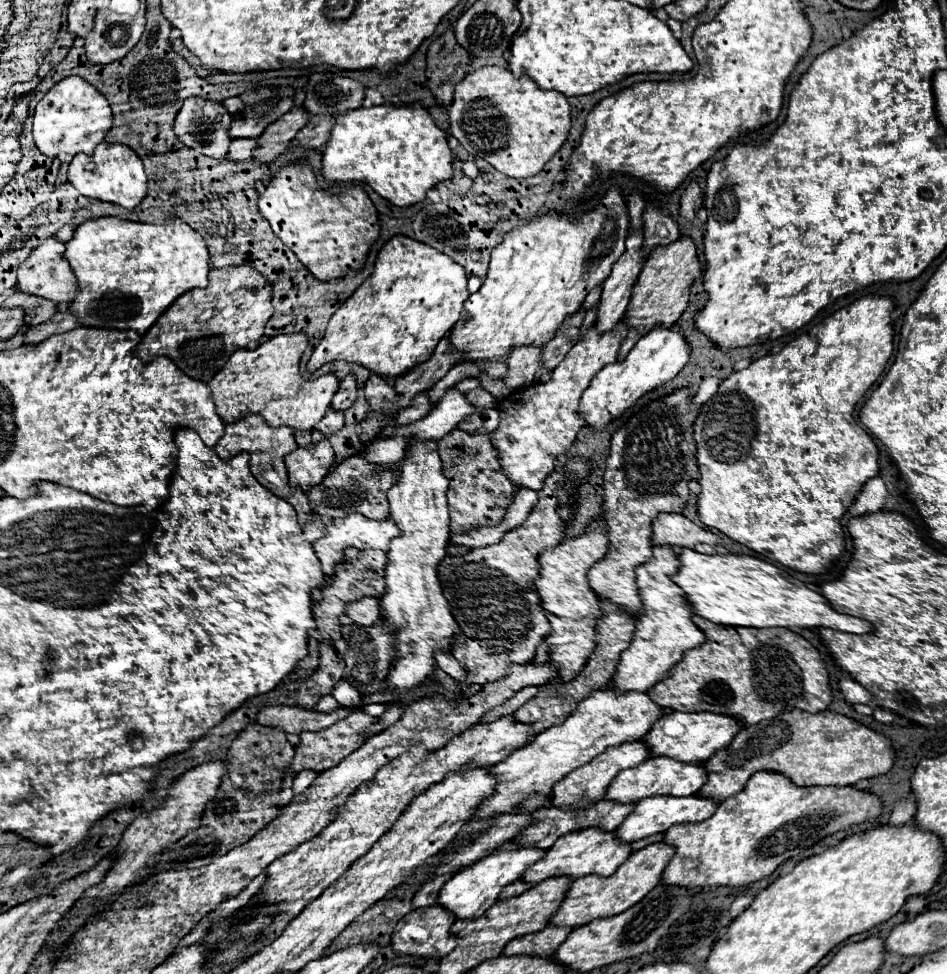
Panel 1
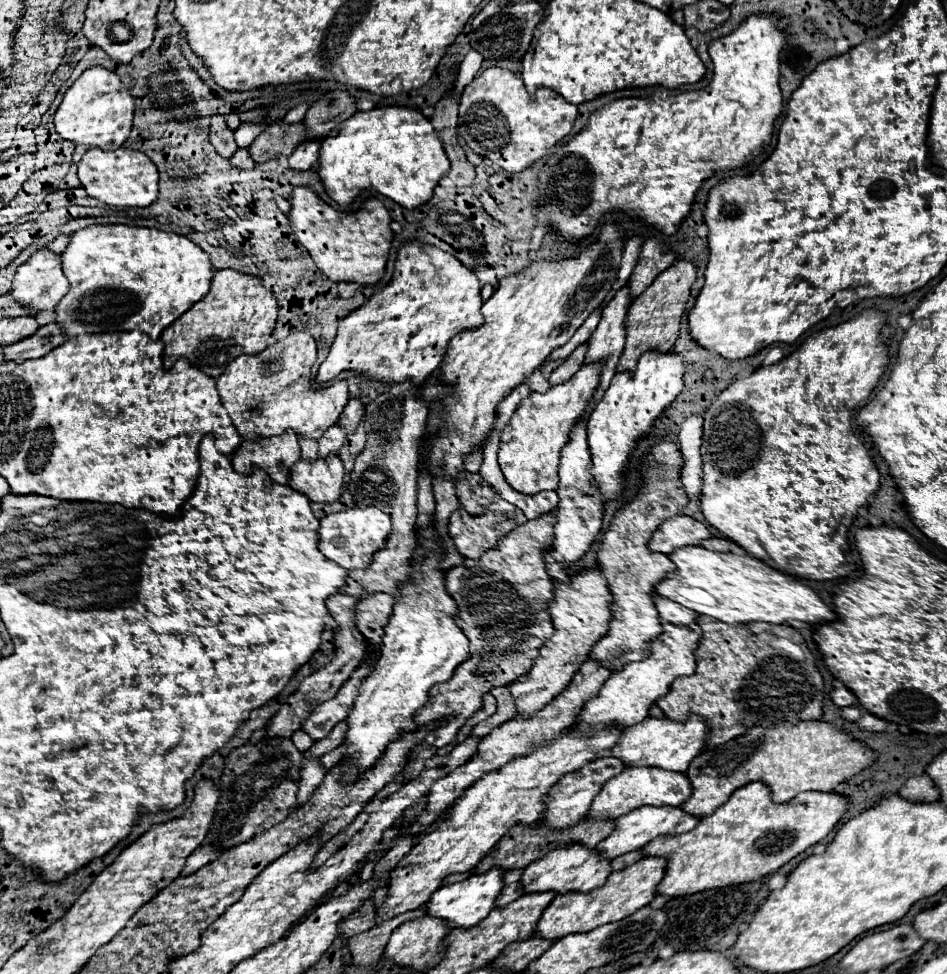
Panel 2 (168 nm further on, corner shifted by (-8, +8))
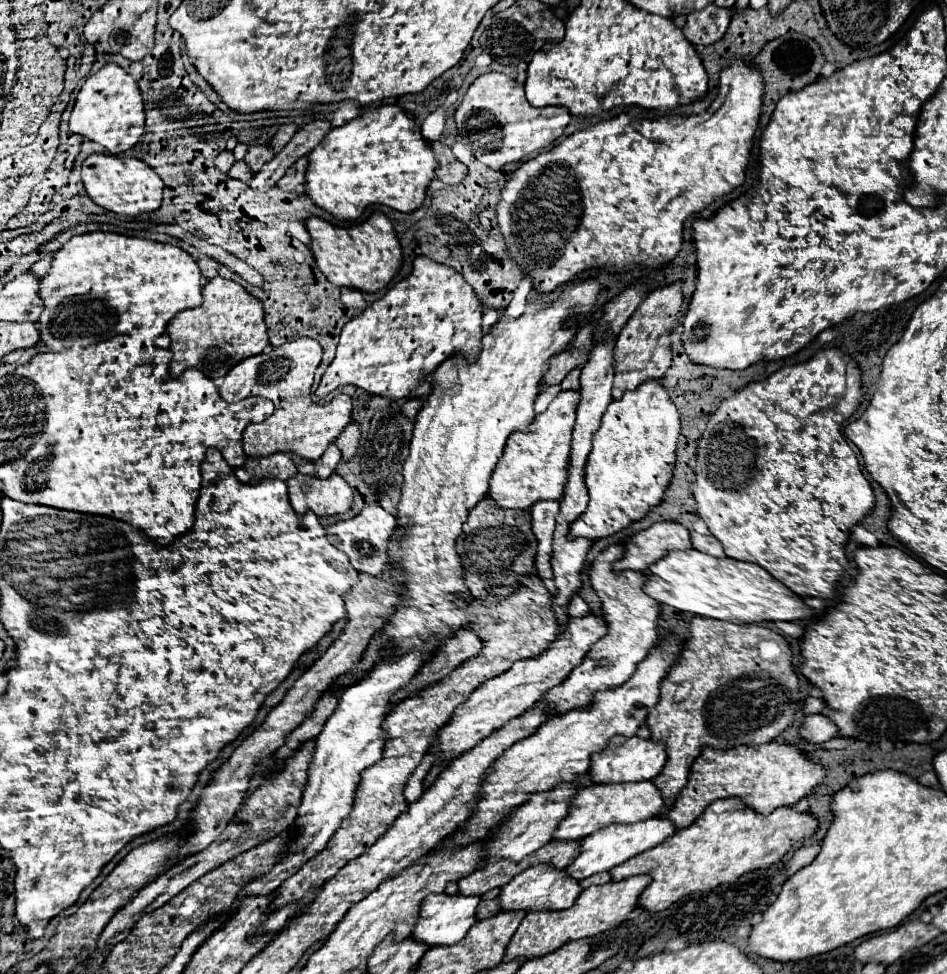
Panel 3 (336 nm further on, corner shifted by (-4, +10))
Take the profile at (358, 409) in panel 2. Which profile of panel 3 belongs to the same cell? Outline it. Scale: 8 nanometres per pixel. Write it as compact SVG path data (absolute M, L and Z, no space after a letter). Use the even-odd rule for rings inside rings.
M350 422L350 426L346 426L344 434L340 434L340 438L336 440L336 446L340 448L344 460L352 460L356 456L358 442L360 442L360 428L354 422Z

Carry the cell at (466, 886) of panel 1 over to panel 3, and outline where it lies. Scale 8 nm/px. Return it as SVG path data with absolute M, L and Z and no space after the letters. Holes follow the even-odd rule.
M428 894L428 898L424 898L420 902L420 914L416 920L416 926L412 928L412 938L416 938L416 942L424 942L428 946L452 946L458 944L466 932L470 930L470 926L476 922L476 908L478 908L480 896L448 896L448 894Z

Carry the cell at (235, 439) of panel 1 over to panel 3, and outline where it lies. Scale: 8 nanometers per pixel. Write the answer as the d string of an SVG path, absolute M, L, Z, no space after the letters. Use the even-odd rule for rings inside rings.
M272 454L268 458L248 458L242 468L234 470L234 476L244 484L258 484L266 478L290 480L296 472L290 454Z

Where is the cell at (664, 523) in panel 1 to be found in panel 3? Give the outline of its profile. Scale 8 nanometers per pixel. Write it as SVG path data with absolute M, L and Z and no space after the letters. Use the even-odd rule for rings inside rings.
M658 522L626 542L626 554L614 562L614 570L640 570L644 572L648 564L660 560L670 550L688 550L690 532L676 522Z

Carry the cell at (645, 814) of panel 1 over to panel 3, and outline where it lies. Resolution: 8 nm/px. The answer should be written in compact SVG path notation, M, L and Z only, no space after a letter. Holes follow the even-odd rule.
M648 818L644 822L628 824L628 826L608 826L604 830L596 830L596 834L590 834L580 842L580 852L578 856L568 864L566 874L574 880L584 880L592 874L612 870L618 864L624 864L626 860L634 858L636 854L658 846L662 840L672 836L676 830L668 818Z

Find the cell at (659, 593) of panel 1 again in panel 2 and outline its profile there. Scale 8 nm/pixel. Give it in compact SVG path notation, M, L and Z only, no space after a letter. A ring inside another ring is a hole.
M654 594L652 600L660 612L660 622L664 628L662 634L648 642L646 648L648 654L642 660L626 664L622 670L618 670L606 680L604 688L600 690L600 696L596 696L596 700L590 700L590 704L584 706L584 712L580 712L576 728L588 730L588 728L602 728L604 724L620 724L628 728L648 716L650 704L668 692L676 676L692 674L696 670L694 650L698 648L698 640L702 636L702 630L696 624L698 614L660 594Z

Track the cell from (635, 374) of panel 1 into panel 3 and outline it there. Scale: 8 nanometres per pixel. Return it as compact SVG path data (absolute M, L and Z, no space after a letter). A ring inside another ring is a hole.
M648 380L632 392L624 392L622 400L614 400L602 418L600 430L594 434L592 452L584 468L584 482L590 494L590 502L588 502L586 512L578 520L572 522L568 538L572 540L588 538L592 542L600 538L608 538L628 528L630 524L642 520L652 508L662 504L664 492L670 486L672 474L674 474L678 436L680 436L678 410L658 380Z

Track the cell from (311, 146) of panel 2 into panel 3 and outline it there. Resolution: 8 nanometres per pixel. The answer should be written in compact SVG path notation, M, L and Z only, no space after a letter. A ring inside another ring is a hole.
M300 158L290 166L290 170L284 174L284 178L278 182L280 190L290 190L296 192L304 184L304 174L306 174L306 158Z

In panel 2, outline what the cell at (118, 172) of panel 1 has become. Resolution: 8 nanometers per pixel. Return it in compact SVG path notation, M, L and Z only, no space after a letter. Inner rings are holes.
M120 146L120 150L86 150L84 158L78 164L78 178L86 188L88 196L112 204L112 206L150 206L158 198L158 170L154 162L140 150Z

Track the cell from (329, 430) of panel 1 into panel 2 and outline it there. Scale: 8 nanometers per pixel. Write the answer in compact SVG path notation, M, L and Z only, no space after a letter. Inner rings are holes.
M332 424L332 426L324 432L324 436L318 440L318 444L320 444L320 456L324 458L324 456L328 456L330 452L338 452L338 450L342 448L344 440L346 440L346 430L340 428L340 424Z

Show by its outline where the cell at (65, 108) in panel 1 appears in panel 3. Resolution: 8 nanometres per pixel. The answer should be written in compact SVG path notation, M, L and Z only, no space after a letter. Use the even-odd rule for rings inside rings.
M106 64L100 72L86 78L82 90L78 92L76 106L70 116L70 130L102 144L110 154L122 154L140 142L144 122L144 100L138 82L118 64Z

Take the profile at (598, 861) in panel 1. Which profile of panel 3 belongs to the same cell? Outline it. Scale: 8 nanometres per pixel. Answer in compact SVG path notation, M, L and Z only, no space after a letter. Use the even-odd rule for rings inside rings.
M532 866L512 878L502 890L500 890L500 906L502 910L564 910L576 902L576 896L580 894L580 886L576 880L568 878L566 870L552 870L550 866Z

